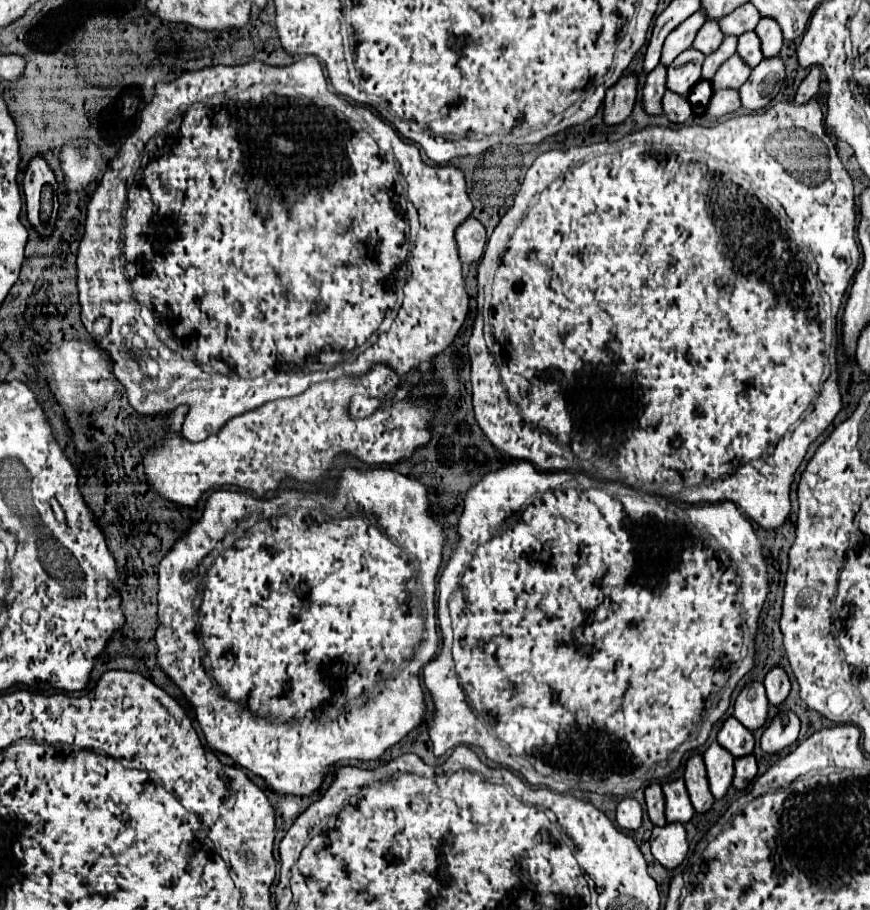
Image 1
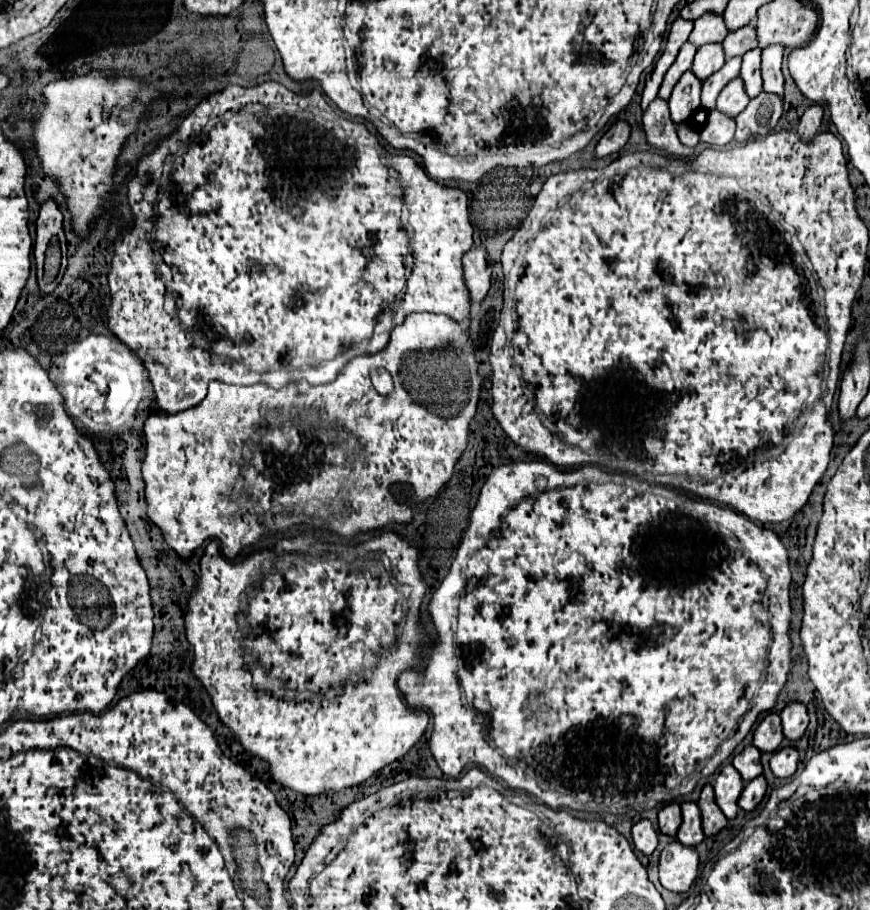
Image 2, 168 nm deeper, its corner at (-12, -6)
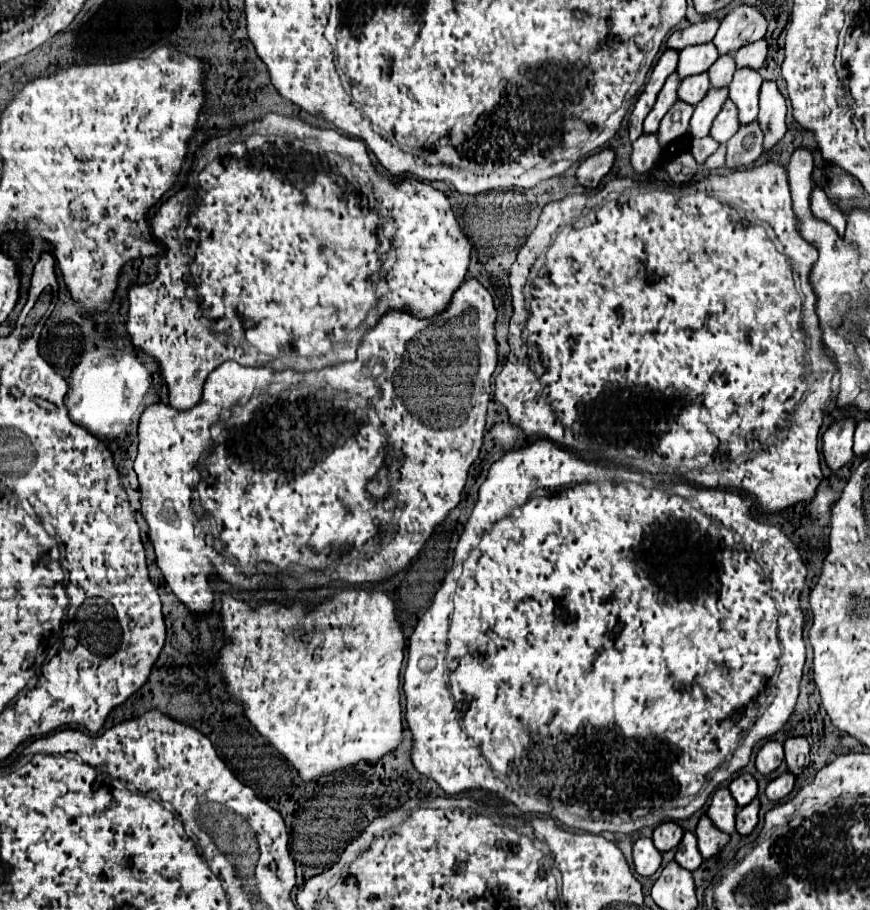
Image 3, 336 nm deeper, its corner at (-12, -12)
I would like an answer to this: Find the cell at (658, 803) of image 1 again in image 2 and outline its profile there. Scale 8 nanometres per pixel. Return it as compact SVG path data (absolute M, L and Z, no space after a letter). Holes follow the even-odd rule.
M676 802L664 806L658 812L658 828L666 836L676 836L680 822L682 822L682 814L680 814L680 804L676 804Z

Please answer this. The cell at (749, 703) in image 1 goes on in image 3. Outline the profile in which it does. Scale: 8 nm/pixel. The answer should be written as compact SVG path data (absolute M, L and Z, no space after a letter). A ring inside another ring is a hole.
M768 740L756 754L756 768L760 774L770 774L782 764L782 760L784 760L782 744L776 740Z

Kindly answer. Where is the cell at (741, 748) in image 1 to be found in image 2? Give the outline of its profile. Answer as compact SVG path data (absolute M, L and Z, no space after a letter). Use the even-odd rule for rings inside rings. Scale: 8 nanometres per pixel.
M754 746L744 748L738 756L732 758L732 766L738 770L744 782L750 782L752 778L762 774L762 764L760 764L760 752Z

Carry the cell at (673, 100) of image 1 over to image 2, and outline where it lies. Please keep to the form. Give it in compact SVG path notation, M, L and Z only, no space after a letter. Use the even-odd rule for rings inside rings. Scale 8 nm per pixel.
M682 124L682 126L678 126L678 138L680 138L680 142L684 144L684 146L688 146L688 148L694 148L696 144L698 144L698 132L694 132L690 126L686 126L686 124Z

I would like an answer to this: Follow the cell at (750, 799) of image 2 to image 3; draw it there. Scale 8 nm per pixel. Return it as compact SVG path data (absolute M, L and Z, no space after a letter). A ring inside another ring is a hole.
M754 798L750 804L746 804L746 808L740 808L736 814L736 830L746 836L754 830L754 826L758 824L758 810L760 810L760 800Z

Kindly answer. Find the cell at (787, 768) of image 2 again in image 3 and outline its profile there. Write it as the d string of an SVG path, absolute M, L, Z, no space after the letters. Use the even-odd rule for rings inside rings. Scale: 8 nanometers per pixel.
M784 772L784 774L780 774L778 778L774 778L774 780L768 782L768 786L766 786L766 796L768 796L770 800L778 802L778 800L786 798L792 788L794 788L794 776L792 776L790 772Z

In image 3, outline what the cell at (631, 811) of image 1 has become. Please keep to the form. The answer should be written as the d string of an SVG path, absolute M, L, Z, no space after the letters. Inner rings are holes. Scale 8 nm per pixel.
M638 838L634 842L634 866L640 876L652 876L660 868L660 862L662 856L650 838Z

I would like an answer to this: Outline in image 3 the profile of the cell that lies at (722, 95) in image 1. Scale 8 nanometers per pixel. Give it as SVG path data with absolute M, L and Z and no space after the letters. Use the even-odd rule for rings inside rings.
M708 134L708 136L704 136L704 138L698 138L698 140L694 140L692 142L692 156L696 158L696 162L698 164L702 164L710 154L714 154L716 150L720 148L720 144Z

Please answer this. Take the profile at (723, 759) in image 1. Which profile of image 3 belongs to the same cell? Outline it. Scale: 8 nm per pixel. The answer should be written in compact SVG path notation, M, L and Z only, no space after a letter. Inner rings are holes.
M722 786L712 794L712 800L710 800L706 814L710 816L710 820L714 822L716 828L720 828L726 834L732 834L736 810L738 810L738 804L734 804L734 798L730 796L730 788Z

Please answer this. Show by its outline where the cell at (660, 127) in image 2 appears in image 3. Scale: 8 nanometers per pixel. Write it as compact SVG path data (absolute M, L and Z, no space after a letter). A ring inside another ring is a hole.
M642 134L634 144L632 144L632 166L636 172L648 172L652 166L658 164L662 156L662 146L658 144L658 134Z

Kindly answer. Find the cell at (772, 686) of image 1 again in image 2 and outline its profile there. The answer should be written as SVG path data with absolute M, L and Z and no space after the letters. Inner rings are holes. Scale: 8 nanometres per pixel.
M798 702L788 704L788 706L782 710L780 718L782 718L784 736L786 736L788 740L792 740L792 742L798 742L798 740L804 736L806 728L808 728L808 714L806 714L804 704L798 704Z

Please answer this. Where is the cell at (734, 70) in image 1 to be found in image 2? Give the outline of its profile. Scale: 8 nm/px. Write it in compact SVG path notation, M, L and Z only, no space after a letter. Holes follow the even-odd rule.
M738 78L734 82L730 82L718 96L718 104L716 108L726 114L728 118L736 118L746 106L748 106L750 98L746 98L746 92L742 90L742 82L738 82Z

